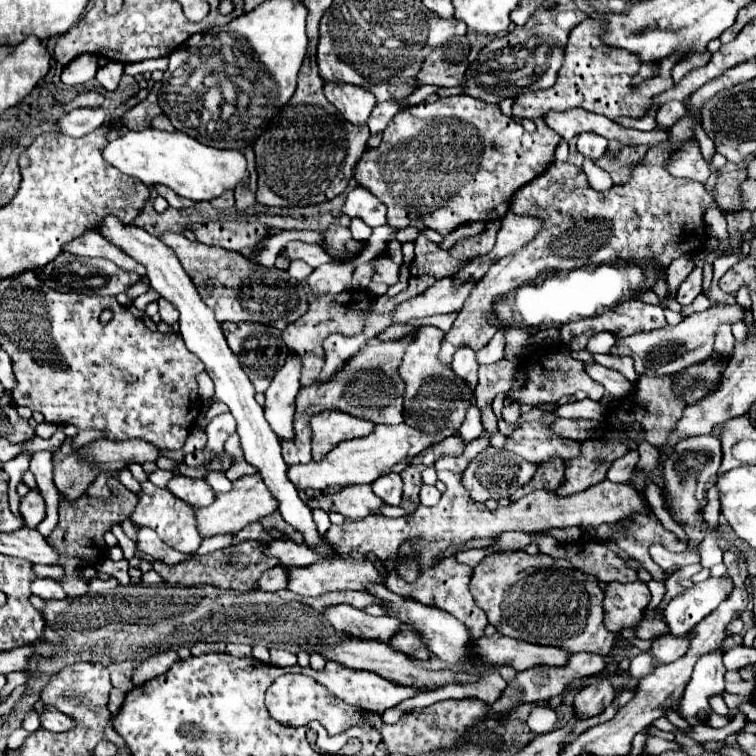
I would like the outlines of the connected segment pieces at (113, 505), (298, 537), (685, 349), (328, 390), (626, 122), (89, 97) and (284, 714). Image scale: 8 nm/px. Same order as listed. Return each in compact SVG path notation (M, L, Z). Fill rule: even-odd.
M116 477L108 479L108 487L112 489L112 497L108 501L92 499L92 497L80 497L76 501L68 503L68 505L64 505L64 501L62 501L62 505L58 509L60 521L54 527L52 535L48 537L48 543L58 549L58 553L60 553L60 563L58 565L62 565L66 569L66 579L62 583L64 583L64 589L66 589L68 597L82 597L86 593L86 579L80 579L76 569L84 567L84 565L94 565L98 559L102 559L106 555L106 545L104 545L102 535L106 531L110 531L110 527L116 521L124 521L134 511L136 497L134 497L132 491L128 491ZM64 535L66 535L68 547L78 555L64 555Z
M280 511L268 515L262 519L262 527L274 537L274 539L292 539L296 543L302 543L303 536L296 529L292 529L292 525L288 525L282 517L280 517Z
M738 303L734 305L714 305L706 311L696 311L688 317L684 317L676 327L666 325L664 329L656 329L652 333L636 333L624 339L618 339L616 347L610 351L612 355L630 355L634 359L636 373L648 373L648 375L668 375L678 373L682 369L688 369L692 365L704 363L712 355L714 335L720 325L734 325L738 321L744 321L746 309Z
M406 339L398 341L398 343L382 343L378 346L365 345L365 348L360 349L352 357L348 359L348 365L334 377L332 383L326 383L326 385L320 385L320 387L302 387L300 393L298 393L298 401L296 401L296 415L294 415L294 437L292 441L280 441L282 443L282 457L288 465L294 465L294 463L308 463L310 461L310 445L312 445L312 429L310 429L310 417L312 413L320 413L324 409L342 409L342 411L348 411L348 413L356 413L358 407L364 407L364 405L358 405L358 399L356 397L372 397L372 409L384 409L384 407L398 407L398 413L396 409L390 409L392 413L382 413L382 417L396 417L396 425L402 423L402 395L404 395L404 383L398 379L396 375L396 369L400 365L400 359L404 355L404 347L406 347Z
M652 106L645 116L640 119L633 119L629 117L619 117L616 118L614 121L617 122L619 125L622 125L626 128L635 128L641 131L651 131L656 127L656 114L658 108Z
M84 91L78 97L74 97L68 105L66 111L72 111L76 107L100 107L104 103L104 95L98 91Z
M282 675L282 677L278 677L266 691L266 707L268 707L270 715L284 725L300 727L300 725L306 725L308 721L320 721L328 729L330 735L336 735L350 725L366 721L356 713L354 707L336 699L322 685L318 685L314 679L310 679L306 675Z

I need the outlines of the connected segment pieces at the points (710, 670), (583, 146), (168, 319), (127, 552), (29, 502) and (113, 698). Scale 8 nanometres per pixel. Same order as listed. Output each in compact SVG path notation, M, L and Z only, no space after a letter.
M708 653L700 657L700 661L694 665L692 681L688 683L688 689L684 691L684 697L678 705L680 717L694 717L700 711L710 711L708 699L712 695L720 695L724 691L724 665L722 665L722 653Z
M580 133L578 137L578 151L590 159L600 159L606 151L606 145L608 141L604 137L596 137L596 133Z
M158 299L158 307L160 307L160 317L166 325L174 325L178 321L178 311L170 305L170 301Z
M116 523L116 525L112 527L112 533L116 535L120 549L124 551L124 559L130 559L130 557L134 557L134 555L138 553L138 543L136 543L134 539L130 539L130 537L122 531L122 525L120 525L120 523Z
M30 491L20 499L20 515L24 519L24 525L28 527L36 527L44 519L44 499L40 497L40 493Z
M113 688L111 690L108 700L108 710L110 713L112 713L112 715L116 715L116 713L120 711L120 705L123 704L124 699L124 693L120 693L120 691L118 691L116 688Z

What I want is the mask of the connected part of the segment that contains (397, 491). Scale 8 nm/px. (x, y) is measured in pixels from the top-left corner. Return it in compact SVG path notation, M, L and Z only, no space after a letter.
M394 473L384 475L372 483L372 489L388 505L400 505L402 503L402 477L400 475L394 475Z

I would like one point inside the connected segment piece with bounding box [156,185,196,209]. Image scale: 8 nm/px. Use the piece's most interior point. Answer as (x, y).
(176, 201)

